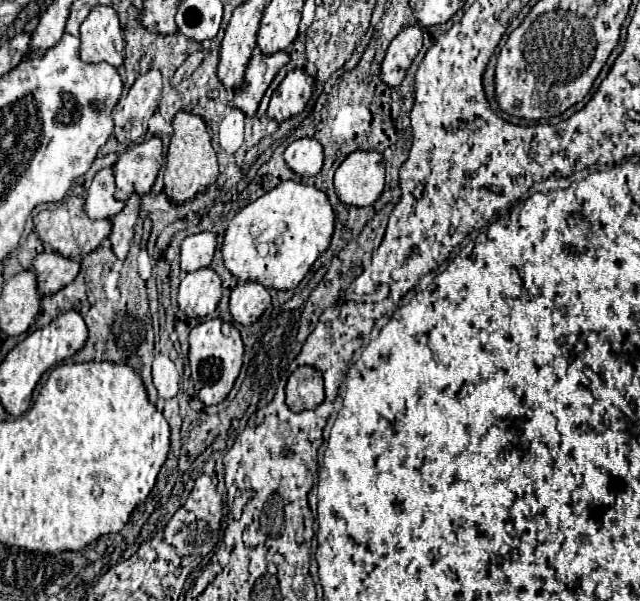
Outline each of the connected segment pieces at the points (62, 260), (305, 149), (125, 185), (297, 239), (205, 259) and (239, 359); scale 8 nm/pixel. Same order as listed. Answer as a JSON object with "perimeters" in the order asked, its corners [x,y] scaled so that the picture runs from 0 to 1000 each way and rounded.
{"perimeters":[[[[73,421],[55,428],[52,451],[58,454],[58,474],[64,491],[83,491],[102,474],[108,474],[123,454],[123,434],[105,431],[92,421]]],[[[473,228],[445,248],[445,271],[470,295],[489,295],[505,278],[505,245],[495,231]]],[[[230,228],[223,238],[205,241],[180,271],[183,331],[198,334],[208,318],[227,324],[236,318],[242,295],[255,275],[255,238],[248,228]]],[[[439,301],[358,368],[345,408],[348,438],[373,468],[398,468],[417,481],[458,481],[514,411],[520,371],[523,358],[505,318],[489,308]]],[[[308,388],[292,394],[283,404],[283,454],[298,454],[327,444],[336,411],[339,404],[333,388]]],[[[345,531],[317,534],[295,554],[295,611],[298,611],[298,634],[305,644],[305,657],[320,674],[345,671],[377,617],[380,604],[380,571],[373,551]]]]}

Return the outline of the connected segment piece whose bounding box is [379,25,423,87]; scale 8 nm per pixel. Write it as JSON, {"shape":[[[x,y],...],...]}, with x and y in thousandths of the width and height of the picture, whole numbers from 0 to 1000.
{"shape":[[[652,42],[633,45],[608,75],[602,98],[595,105],[595,125],[592,131],[602,135],[608,145],[623,145],[633,131],[633,121],[642,108],[642,101],[652,95],[655,82],[661,75],[661,55]]]}

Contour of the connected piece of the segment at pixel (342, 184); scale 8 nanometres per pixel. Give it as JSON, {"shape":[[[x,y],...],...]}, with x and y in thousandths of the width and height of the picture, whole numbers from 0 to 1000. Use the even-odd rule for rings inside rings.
{"shape":[[[586,251],[548,255],[523,285],[523,321],[539,341],[573,344],[602,311],[602,265]]]}

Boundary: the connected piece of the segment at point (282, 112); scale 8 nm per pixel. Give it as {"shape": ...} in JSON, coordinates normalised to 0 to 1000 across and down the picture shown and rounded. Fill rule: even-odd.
{"shape":[[[473,115],[452,118],[423,161],[417,181],[420,195],[430,198],[433,205],[442,205],[452,195],[470,188],[489,155],[489,141],[492,141],[489,131]]]}

